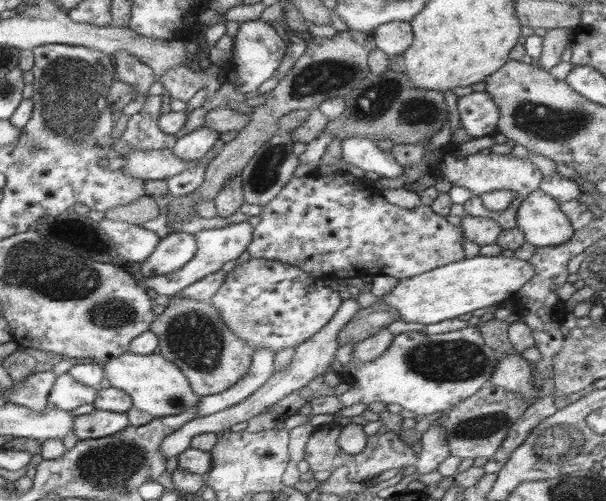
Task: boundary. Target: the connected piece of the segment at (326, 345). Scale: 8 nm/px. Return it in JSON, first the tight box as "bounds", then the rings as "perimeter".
{"bounds":[158,298,359,460],"perimeter":[[[351,298],[343,300],[337,308],[336,313],[333,314],[333,317],[329,321],[326,321],[326,324],[319,331],[316,331],[309,339],[294,347],[294,354],[286,367],[283,367],[280,371],[275,371],[259,389],[253,391],[253,394],[247,397],[247,399],[243,399],[241,403],[235,403],[232,407],[213,415],[195,417],[191,421],[187,421],[187,424],[183,424],[181,428],[173,431],[173,434],[169,434],[161,442],[161,446],[158,446],[159,453],[166,460],[171,457],[178,457],[179,453],[189,448],[191,439],[195,435],[199,433],[215,433],[221,435],[223,432],[227,432],[232,425],[247,422],[247,419],[259,415],[263,409],[271,407],[273,403],[277,403],[277,400],[283,399],[285,395],[293,393],[293,391],[298,391],[301,387],[305,387],[307,382],[311,381],[313,377],[325,374],[328,371],[327,369],[329,369],[330,363],[334,360],[336,349],[339,346],[337,341],[339,330],[359,311],[359,308],[357,300]]]}

